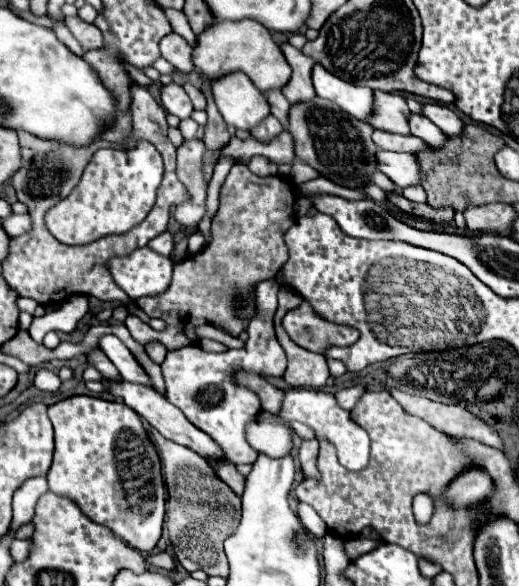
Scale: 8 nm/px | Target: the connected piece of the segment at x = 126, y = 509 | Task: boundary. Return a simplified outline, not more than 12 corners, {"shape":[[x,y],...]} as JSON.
{"shape":[[122,402],[48,406],[48,490],[140,552],[164,522],[160,458]]}

